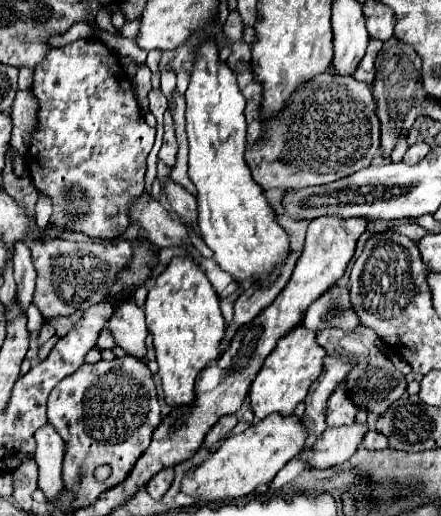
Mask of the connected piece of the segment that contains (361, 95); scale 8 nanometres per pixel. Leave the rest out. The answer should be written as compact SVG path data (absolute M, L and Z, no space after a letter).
M252 72L238 74L238 86L246 98L246 122L248 122L248 144L246 144L246 162L254 180L264 188L304 188L318 186L340 180L348 174L354 174L360 168L372 164L380 148L380 122L376 116L376 102L372 98L372 88L366 82L356 82L352 76L330 76L318 74L312 80L302 82L286 106L272 118L262 120L262 84L256 82Z

